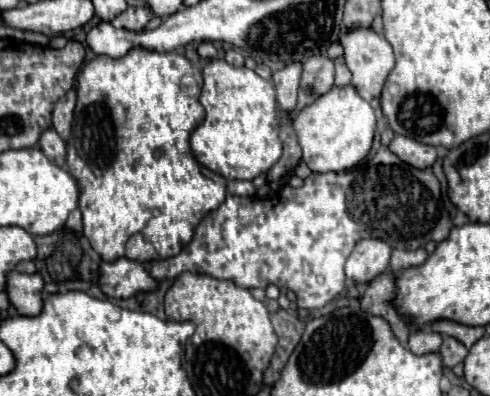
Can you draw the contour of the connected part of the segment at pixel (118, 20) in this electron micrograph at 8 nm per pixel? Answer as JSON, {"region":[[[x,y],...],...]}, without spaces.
{"region":[[[138,6],[138,8],[126,8],[120,16],[116,16],[112,20],[114,28],[128,28],[128,30],[144,30],[146,24],[150,22],[150,18],[154,18],[154,14],[146,8],[146,6]]]}

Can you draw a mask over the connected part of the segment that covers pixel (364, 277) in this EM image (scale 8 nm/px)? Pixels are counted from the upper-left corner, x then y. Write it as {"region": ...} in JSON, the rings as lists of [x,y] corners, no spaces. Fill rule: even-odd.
{"region":[[[374,238],[360,240],[346,260],[346,276],[356,284],[368,284],[388,268],[392,248]]]}

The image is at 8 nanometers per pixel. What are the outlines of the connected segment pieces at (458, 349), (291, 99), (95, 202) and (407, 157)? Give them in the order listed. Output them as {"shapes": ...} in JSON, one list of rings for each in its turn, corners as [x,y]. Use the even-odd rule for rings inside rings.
{"shapes":[[[[446,336],[442,346],[440,346],[440,354],[444,358],[444,366],[454,368],[458,362],[462,362],[468,354],[468,348],[464,348],[464,344],[460,344],[460,340]]],[[[290,64],[278,72],[274,72],[274,84],[276,84],[276,96],[278,96],[278,108],[282,112],[294,110],[296,106],[296,92],[298,82],[302,74],[302,64]]],[[[132,48],[122,58],[110,58],[110,56],[96,56],[90,60],[80,76],[78,76],[78,102],[74,110],[74,124],[72,124],[72,136],[68,140],[68,170],[76,178],[80,188],[80,210],[82,210],[82,222],[84,222],[84,236],[90,240],[92,248],[102,256],[104,262],[114,262],[118,258],[130,258],[136,262],[152,262],[176,256],[182,252],[182,248],[192,240],[196,224],[210,212],[216,210],[226,196],[226,180],[224,176],[202,168],[192,152],[190,152],[190,134],[192,130],[204,120],[204,108],[199,102],[199,95],[202,88],[202,74],[198,68],[190,64],[190,60],[178,52],[150,52],[144,48]]],[[[396,136],[388,148],[396,156],[400,156],[400,160],[404,160],[406,164],[410,164],[414,168],[430,168],[436,162],[436,148],[434,146],[420,144],[412,138],[406,138],[406,136]]]]}

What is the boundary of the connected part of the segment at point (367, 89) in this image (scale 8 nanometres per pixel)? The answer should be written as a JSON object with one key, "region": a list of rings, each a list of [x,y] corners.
{"region":[[[354,28],[342,32],[338,42],[344,48],[344,60],[348,70],[352,72],[352,84],[356,86],[358,94],[364,100],[378,98],[390,70],[394,68],[394,50],[388,44],[388,40],[382,34],[376,34],[372,28]]]}

